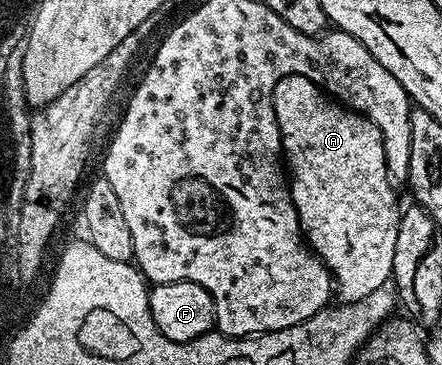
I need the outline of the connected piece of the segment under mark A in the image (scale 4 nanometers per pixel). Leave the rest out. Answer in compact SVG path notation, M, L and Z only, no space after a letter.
M287 76L276 83L274 114L280 131L282 156L290 169L292 201L308 247L328 267L341 301L361 300L366 294L374 294L378 286L389 283L392 275L394 245L402 211L401 205L396 205L397 189L388 178L384 143L378 126L361 116L359 111L345 108L310 76Z

